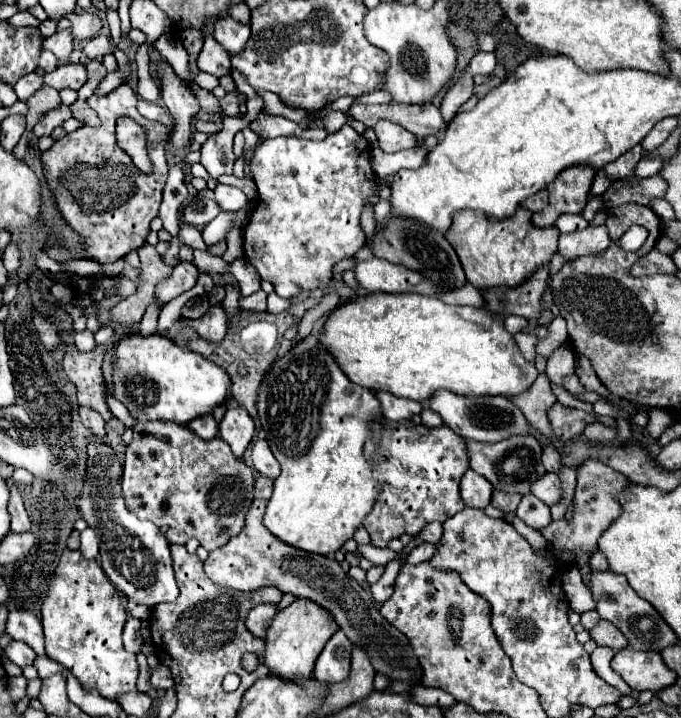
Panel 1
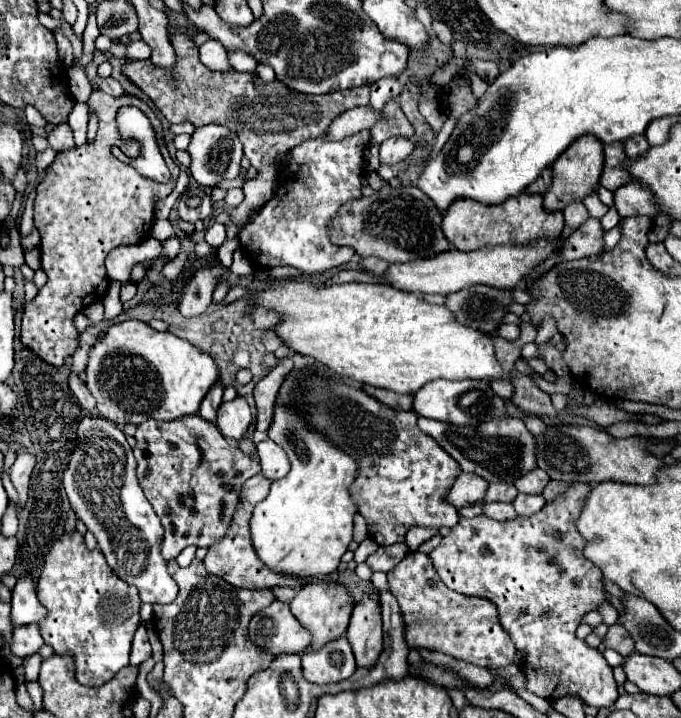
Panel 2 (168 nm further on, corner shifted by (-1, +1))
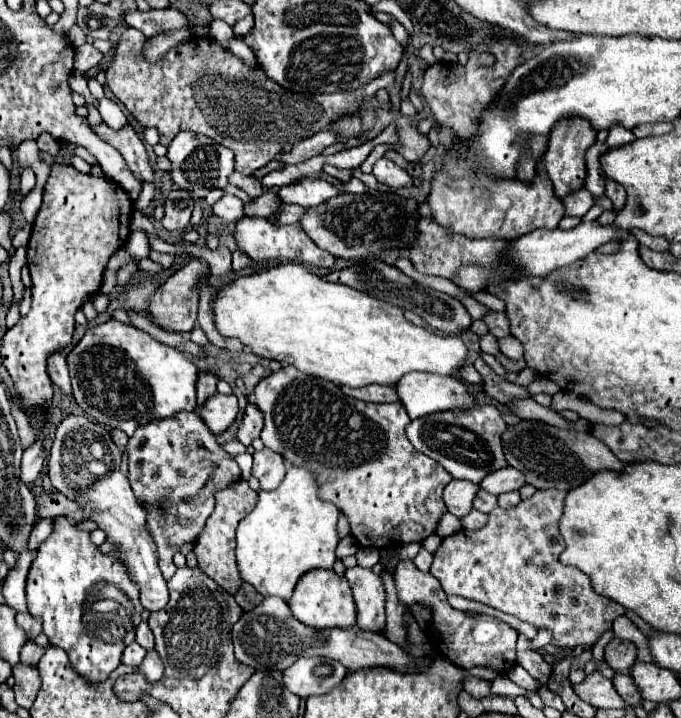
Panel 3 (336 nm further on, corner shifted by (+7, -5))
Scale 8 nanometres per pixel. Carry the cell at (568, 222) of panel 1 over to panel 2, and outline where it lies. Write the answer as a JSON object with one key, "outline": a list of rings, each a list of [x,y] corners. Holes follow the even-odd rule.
{"outline":[[[570,202],[564,208],[564,218],[566,218],[566,224],[568,226],[576,228],[576,226],[584,224],[590,218],[590,214],[588,214],[588,210],[586,210],[586,206],[582,202]]]}

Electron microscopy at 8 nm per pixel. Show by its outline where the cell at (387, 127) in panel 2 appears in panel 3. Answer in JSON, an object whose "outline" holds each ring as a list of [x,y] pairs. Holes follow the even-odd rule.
{"outline":[[[134,28],[122,34],[114,60],[106,70],[108,88],[142,126],[158,128],[160,144],[168,146],[182,130],[210,136],[234,152],[236,170],[258,168],[254,162],[266,166],[288,142],[298,144],[360,110],[360,100],[352,92],[320,96],[290,92],[270,80],[260,68],[248,68],[214,40],[192,38],[172,48],[156,64],[148,64],[142,58],[144,42],[146,36]]]}

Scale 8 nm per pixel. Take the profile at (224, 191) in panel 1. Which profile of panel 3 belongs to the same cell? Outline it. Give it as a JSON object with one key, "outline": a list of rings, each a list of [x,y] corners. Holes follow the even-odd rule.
{"outline":[[[226,194],[212,206],[212,210],[226,222],[238,222],[244,216],[244,202],[232,194]]]}

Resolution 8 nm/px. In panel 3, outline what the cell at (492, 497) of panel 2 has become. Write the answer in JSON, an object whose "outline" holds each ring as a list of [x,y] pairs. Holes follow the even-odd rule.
{"outline":[[[478,490],[476,498],[474,498],[474,508],[480,512],[492,512],[496,508],[496,496],[486,492],[486,490]]]}

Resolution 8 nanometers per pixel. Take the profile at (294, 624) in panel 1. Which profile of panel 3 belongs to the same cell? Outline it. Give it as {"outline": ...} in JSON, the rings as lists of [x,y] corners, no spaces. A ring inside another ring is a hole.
{"outline":[[[310,570],[304,574],[288,602],[292,616],[302,620],[306,626],[316,630],[324,628],[352,628],[356,622],[356,604],[352,598],[352,590],[344,576],[338,576],[334,570]]]}

